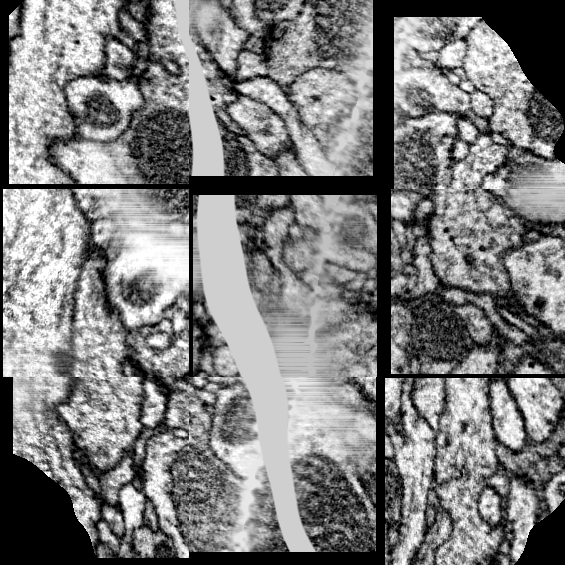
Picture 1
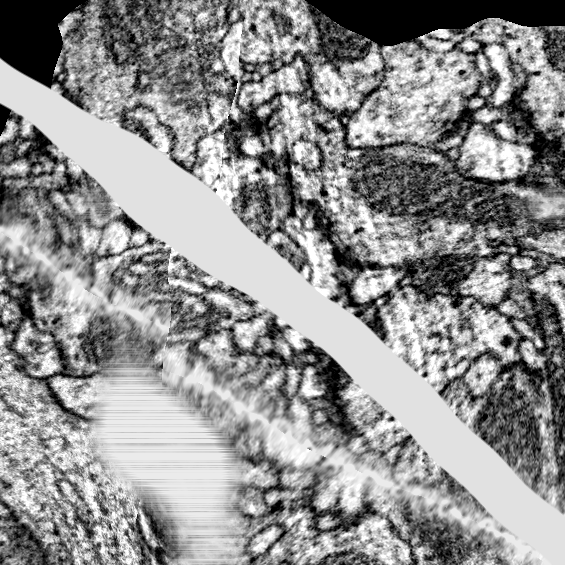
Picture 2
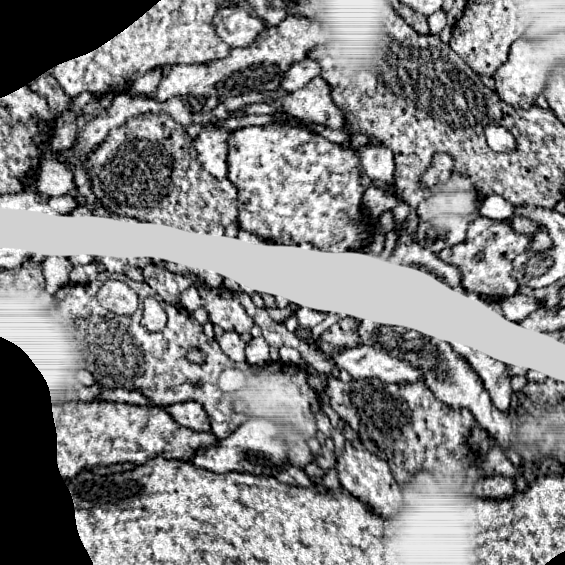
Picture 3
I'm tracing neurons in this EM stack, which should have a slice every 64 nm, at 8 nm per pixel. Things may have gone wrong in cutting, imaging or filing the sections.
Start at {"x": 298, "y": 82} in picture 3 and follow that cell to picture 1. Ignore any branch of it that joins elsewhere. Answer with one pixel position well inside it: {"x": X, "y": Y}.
{"x": 505, "y": 417}

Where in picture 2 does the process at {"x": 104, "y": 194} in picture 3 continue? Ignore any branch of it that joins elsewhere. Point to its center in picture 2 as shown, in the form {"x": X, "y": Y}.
{"x": 515, "y": 423}

